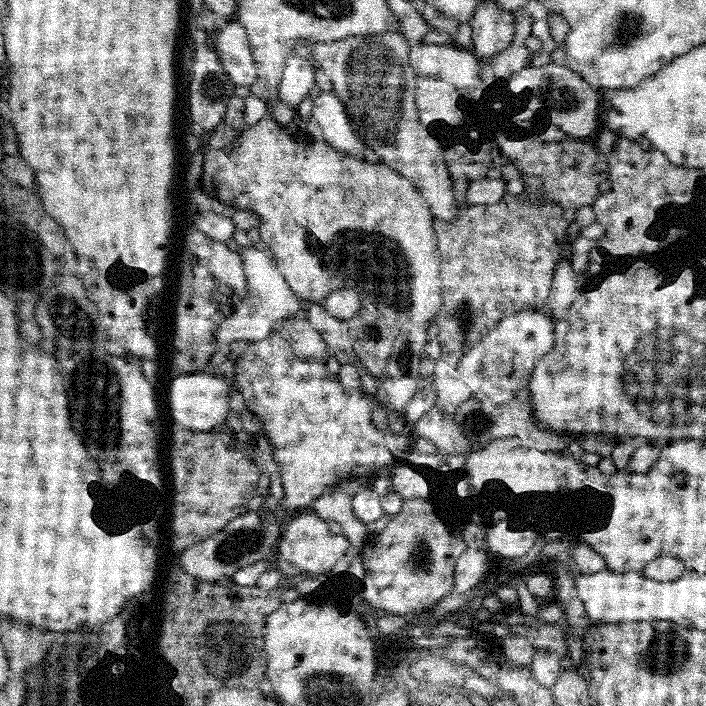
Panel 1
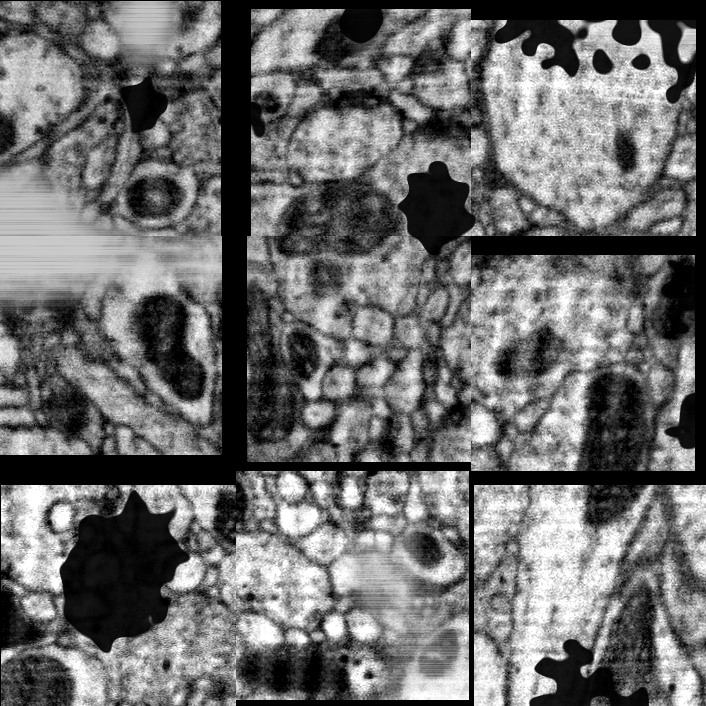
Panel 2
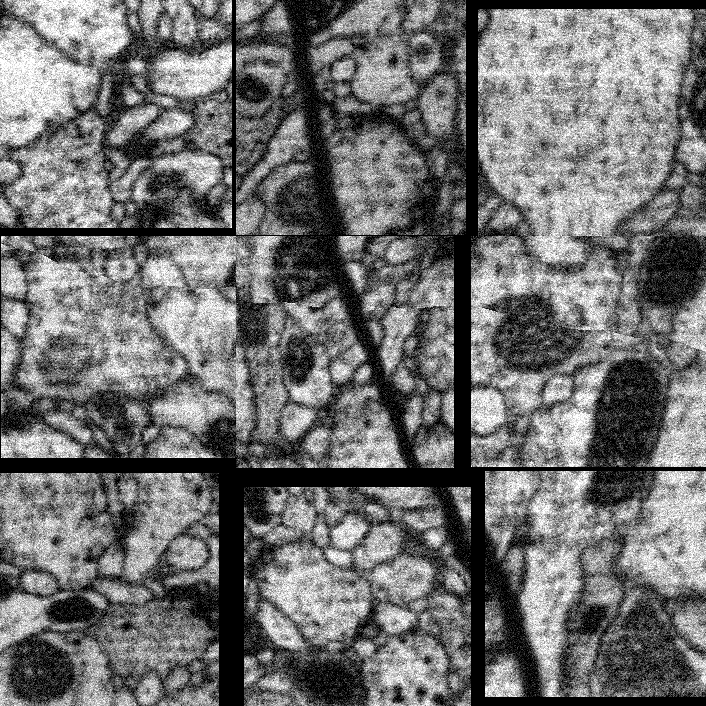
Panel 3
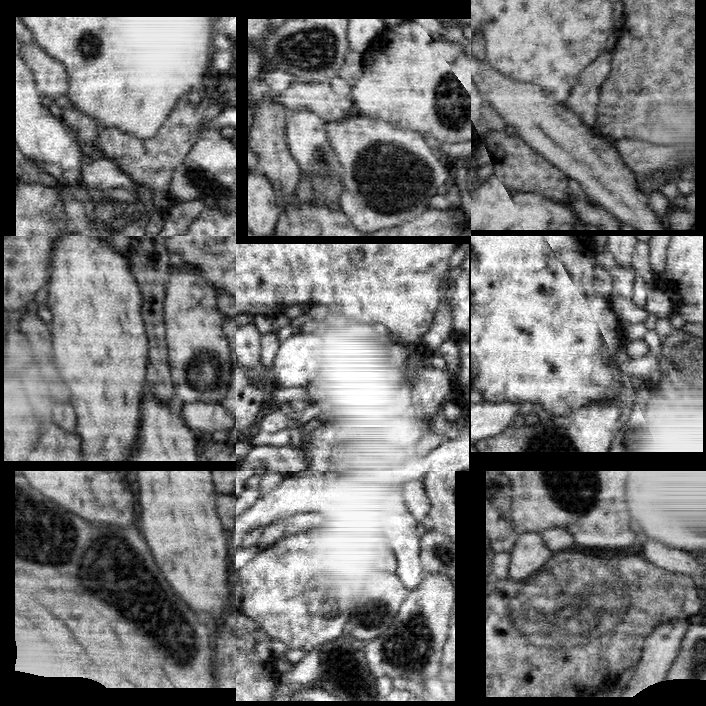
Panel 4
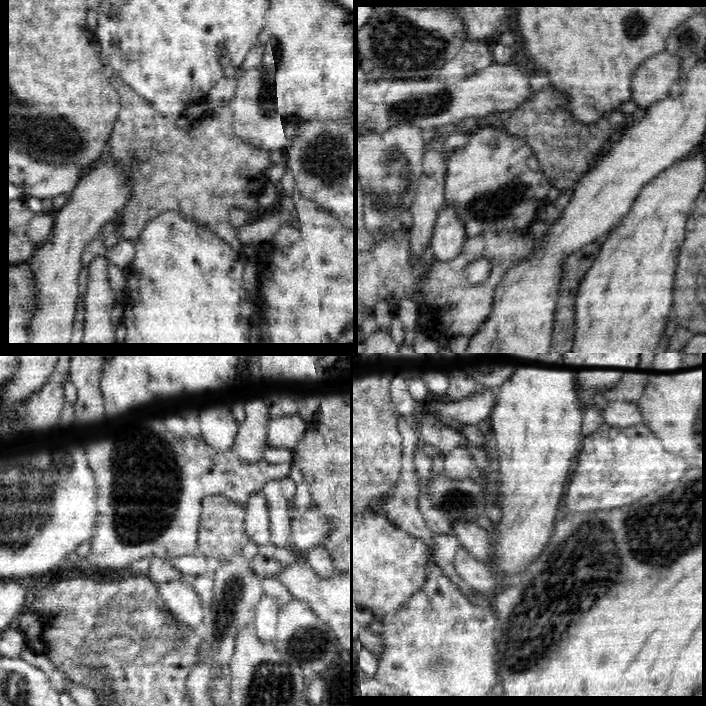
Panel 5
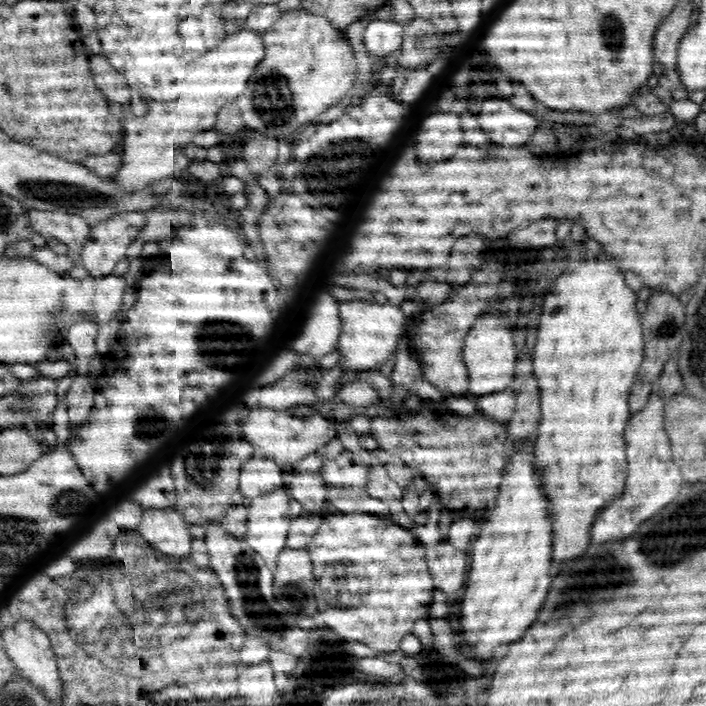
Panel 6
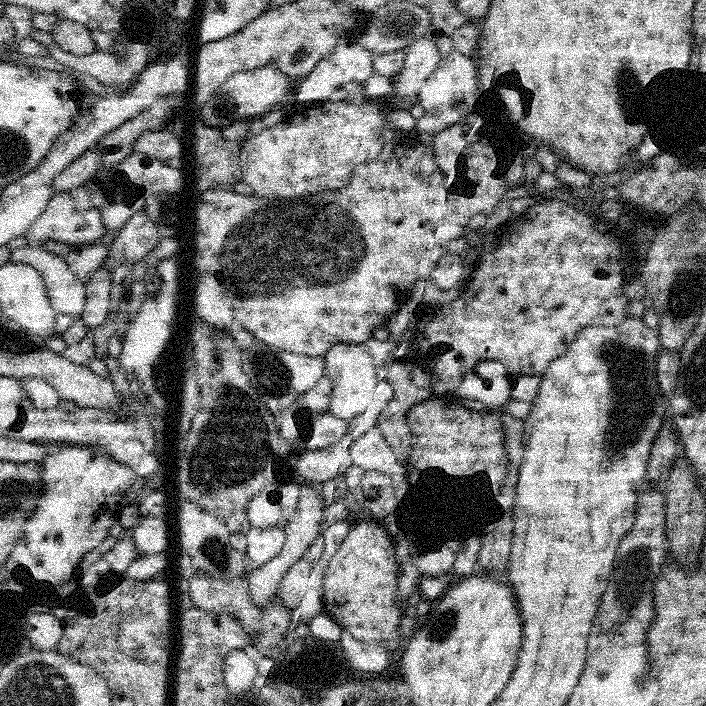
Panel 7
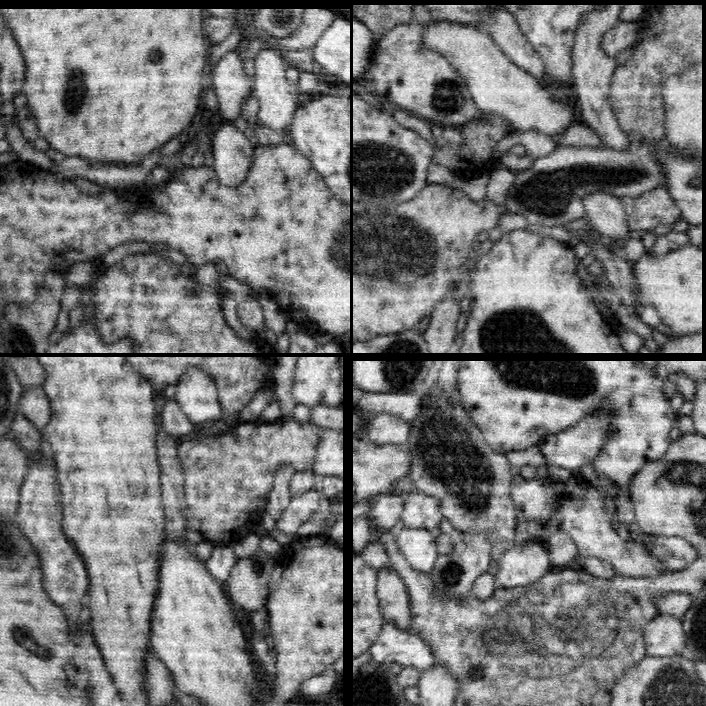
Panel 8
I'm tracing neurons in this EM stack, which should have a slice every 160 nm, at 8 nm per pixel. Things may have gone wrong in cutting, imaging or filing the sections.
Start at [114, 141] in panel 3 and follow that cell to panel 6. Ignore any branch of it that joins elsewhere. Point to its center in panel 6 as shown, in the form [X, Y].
[108, 243]

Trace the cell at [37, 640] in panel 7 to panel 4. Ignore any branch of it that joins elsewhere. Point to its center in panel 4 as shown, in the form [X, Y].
[658, 651]

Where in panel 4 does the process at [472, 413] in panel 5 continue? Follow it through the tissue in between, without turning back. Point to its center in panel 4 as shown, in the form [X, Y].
[212, 417]

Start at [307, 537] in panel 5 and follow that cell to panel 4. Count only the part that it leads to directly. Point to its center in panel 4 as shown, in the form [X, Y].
[327, 492]

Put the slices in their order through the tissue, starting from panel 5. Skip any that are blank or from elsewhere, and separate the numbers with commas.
5, 4, 6, 8, 7, 2, 3, 1

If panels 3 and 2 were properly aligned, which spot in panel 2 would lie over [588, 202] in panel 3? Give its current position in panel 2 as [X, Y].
[597, 211]

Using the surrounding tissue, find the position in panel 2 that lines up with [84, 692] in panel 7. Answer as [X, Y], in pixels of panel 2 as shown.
[81, 689]

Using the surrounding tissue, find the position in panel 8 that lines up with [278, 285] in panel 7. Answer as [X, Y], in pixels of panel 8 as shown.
[393, 274]

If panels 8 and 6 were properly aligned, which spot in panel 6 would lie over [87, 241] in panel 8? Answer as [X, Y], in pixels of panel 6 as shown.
[602, 206]

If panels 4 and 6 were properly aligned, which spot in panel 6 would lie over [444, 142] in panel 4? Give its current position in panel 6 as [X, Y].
[288, 138]

